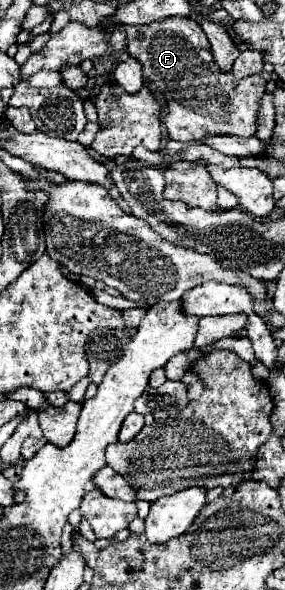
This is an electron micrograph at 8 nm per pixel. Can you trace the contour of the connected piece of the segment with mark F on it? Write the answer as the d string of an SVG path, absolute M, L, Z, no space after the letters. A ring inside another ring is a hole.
M110 16L100 20L100 26L106 32L122 30L126 32L126 50L130 56L134 56L142 64L144 80L150 88L158 90L166 100L166 112L162 118L162 124L166 126L166 132L172 140L190 142L200 140L206 134L234 134L234 136L254 136L256 132L256 112L258 112L258 100L266 90L266 80L260 74L252 74L248 78L242 78L238 84L234 84L234 74L218 70L218 64L214 62L208 38L204 30L198 26L192 18L166 18L152 24L142 26L118 26L118 22L110 22Z

